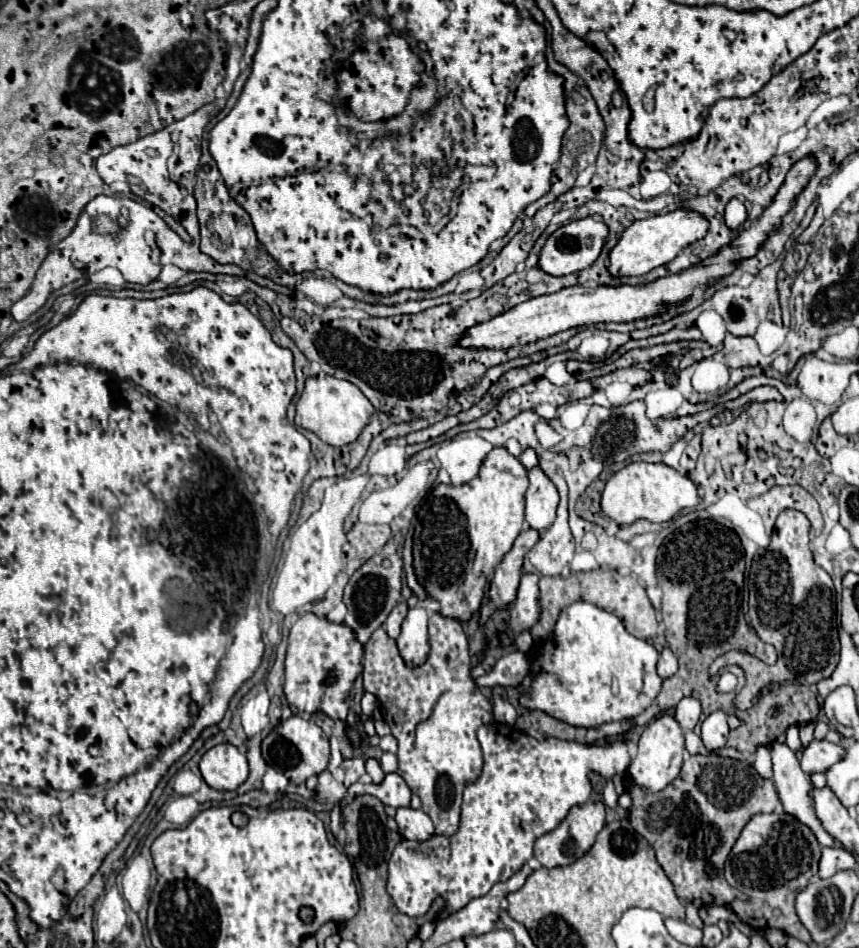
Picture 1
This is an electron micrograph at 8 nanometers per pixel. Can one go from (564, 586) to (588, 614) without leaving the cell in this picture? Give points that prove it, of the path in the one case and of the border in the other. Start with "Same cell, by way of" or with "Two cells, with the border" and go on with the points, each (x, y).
Two cells, with the border (553, 634), (560, 613), (572, 603), (576, 603), (576, 601), (587, 601), (597, 605), (600, 609), (613, 613), (622, 621), (626, 628)

